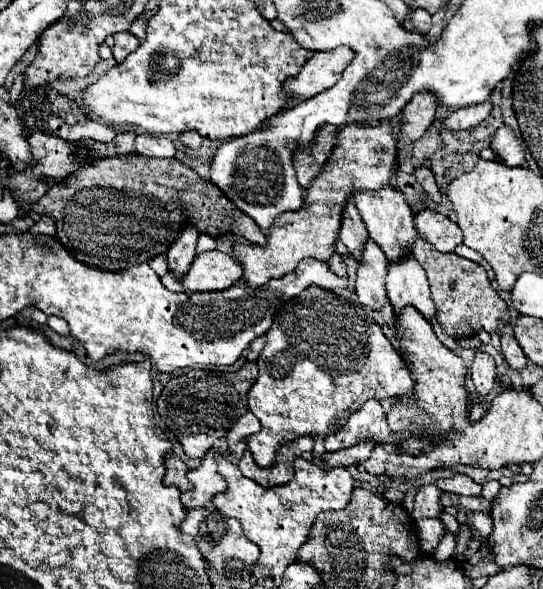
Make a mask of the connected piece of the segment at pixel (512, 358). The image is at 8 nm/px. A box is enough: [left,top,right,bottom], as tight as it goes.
[502,334,526,370]

